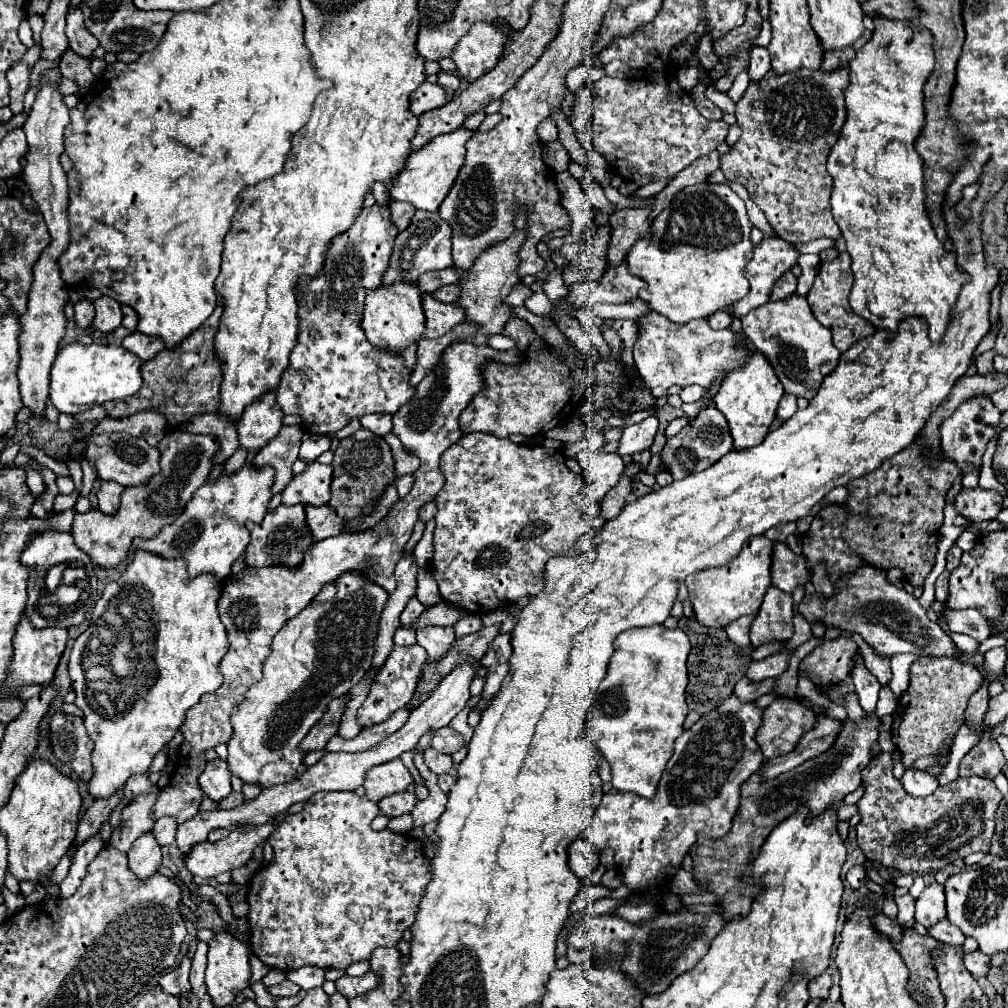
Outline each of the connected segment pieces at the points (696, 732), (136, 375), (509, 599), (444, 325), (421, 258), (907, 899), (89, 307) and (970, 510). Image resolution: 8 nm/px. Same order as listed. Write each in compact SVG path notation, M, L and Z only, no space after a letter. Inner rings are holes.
M732 693L716 707L716 713L720 715L702 715L700 721L694 723L688 731L684 731L684 735L676 741L676 751L668 761L666 773L660 781L658 795L654 799L640 799L640 795L632 793L614 793L614 795L606 793L600 807L594 811L590 825L584 829L582 833L584 839L588 839L596 849L610 847L614 851L616 865L622 871L624 885L632 889L632 895L622 905L618 905L610 915L616 915L620 919L624 917L630 923L650 921L656 915L660 915L664 911L660 907L662 889L670 885L670 881L682 867L684 857L696 843L698 831L702 831L706 837L724 837L730 831L732 817L736 815L740 805L740 785L764 763L760 745L754 739L756 729L762 723L764 709L752 701L744 703Z
M66 345L50 369L50 401L58 411L76 415L82 407L132 397L142 385L140 367L142 361L122 345Z
M466 433L462 435L452 447L448 447L444 451L444 455L440 457L440 471L446 477L446 485L440 491L440 495L436 495L436 529L434 529L434 557L430 563L430 571L432 577L436 579L438 587L440 587L440 595L446 603L460 607L472 615L484 615L488 611L500 609L508 603L514 603L516 599L524 597L524 595L538 595L540 591L544 591L544 567L546 563L556 557L556 555L570 555L576 557L578 555L578 541L582 535L594 537L598 535L604 527L604 519L600 517L600 505L598 503L588 503L588 499L584 499L582 495L582 475L572 473L566 465L564 465L564 455L560 449L554 449L554 453L546 451L546 447L542 445L520 445L520 443L512 443L510 439L502 439L502 437L494 437L488 433Z
M422 295L422 307L426 315L426 331L424 337L436 339L446 335L454 325L464 321L464 309L456 303L442 303L432 295Z
M416 211L412 217L412 223L406 231L402 231L396 237L394 251L390 257L390 267L384 273L382 285L396 285L396 283L418 283L422 273L438 271L452 267L452 255L450 255L450 227L440 219L438 213L430 211Z
M904 895L904 897L894 896L894 900L898 903L898 923L906 927L906 931L912 931L914 929L914 899L910 895Z
M84 299L84 301L76 303L76 305L74 305L74 311L76 311L76 313L74 313L76 325L82 327L84 331L92 329L92 319L94 319L94 305L92 305L92 301Z
M968 489L960 491L956 497L956 509L966 519L978 523L986 519L996 519L1002 511L1002 495L994 489Z

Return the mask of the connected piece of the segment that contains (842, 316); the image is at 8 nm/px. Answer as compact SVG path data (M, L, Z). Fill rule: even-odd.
M840 253L834 261L822 261L820 263L820 271L814 279L814 285L810 289L810 293L806 295L810 309L814 313L814 317L832 331L832 341L838 347L838 351L848 351L856 341L870 337L876 333L876 327L872 327L866 319L858 317L850 303L848 303L848 295L852 289L852 271L850 271L850 255L848 253Z

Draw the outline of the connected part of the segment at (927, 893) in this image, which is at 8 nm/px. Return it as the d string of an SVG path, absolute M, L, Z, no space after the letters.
M932 883L922 891L922 895L916 901L916 923L922 923L924 927L932 927L942 919L946 919L944 887Z

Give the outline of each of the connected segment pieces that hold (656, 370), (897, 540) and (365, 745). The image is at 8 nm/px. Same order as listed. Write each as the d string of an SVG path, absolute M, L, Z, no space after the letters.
M650 311L640 315L636 325L640 335L634 345L634 363L656 399L664 397L672 385L686 387L696 383L708 387L718 377L718 371L732 371L750 353L750 349L738 349L738 337L732 331L714 331L706 319L672 323L664 315Z
M914 443L910 447L906 447L904 451L900 451L898 455L886 459L882 463L880 469L856 479L852 485L848 485L850 497L848 497L848 511L858 513L870 513L874 519L872 521L860 521L854 519L852 523L848 523L848 531L844 531L844 539L848 539L852 543L852 547L856 547L856 551L860 551L860 555L864 555L864 559L868 559L868 563L876 565L876 567L900 567L908 579L910 585L918 587L924 583L926 575L930 573L932 565L934 565L934 557L936 557L936 541L938 541L938 529L942 525L944 519L944 505L946 505L946 495L948 489L952 487L952 483L960 477L960 469L946 459L944 455L940 467L928 467L928 463L924 463L922 459L922 451L920 447Z
M402 709L402 713L392 715L392 719L384 721L375 725L362 729L358 737L354 739L344 739L338 734L330 739L324 750L328 752L360 752L368 750L384 741L390 733L396 733L400 727L404 727L408 719L408 709Z

